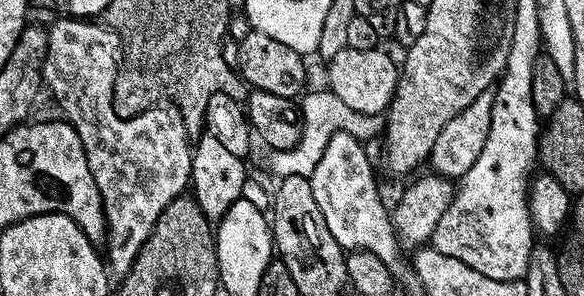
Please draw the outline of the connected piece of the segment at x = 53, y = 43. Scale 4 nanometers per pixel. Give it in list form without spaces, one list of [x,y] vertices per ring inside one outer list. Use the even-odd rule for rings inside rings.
[[[58,17],[54,24],[49,24],[46,36],[48,45],[42,66],[42,81],[45,90],[54,94],[59,109],[66,114],[63,115],[65,122],[72,124],[84,145],[88,169],[92,169],[92,177],[96,181],[96,189],[100,189],[102,208],[106,214],[104,259],[109,270],[121,277],[132,269],[160,213],[164,213],[172,200],[191,186],[190,170],[194,160],[192,139],[186,133],[178,108],[173,105],[150,107],[141,115],[129,117],[123,117],[114,107],[114,82],[122,62],[122,42],[109,27],[86,17]]]

